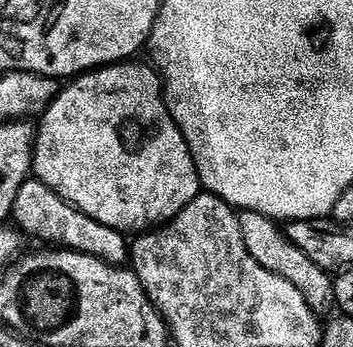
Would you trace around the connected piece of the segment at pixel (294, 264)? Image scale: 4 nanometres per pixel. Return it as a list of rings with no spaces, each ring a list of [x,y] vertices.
[[[240,211],[239,232],[243,232],[243,244],[247,244],[247,252],[251,252],[251,256],[255,256],[255,260],[259,260],[259,264],[263,264],[267,272],[275,272],[275,276],[283,276],[283,280],[295,284],[295,288],[299,288],[299,292],[303,295],[303,300],[307,300],[309,307],[318,316],[328,315],[330,313],[328,310],[332,311],[336,307],[334,275],[328,270],[319,268],[319,264],[315,264],[315,260],[311,260],[311,256],[303,252],[303,248],[299,248],[289,239],[284,229],[274,219],[259,212]]]

